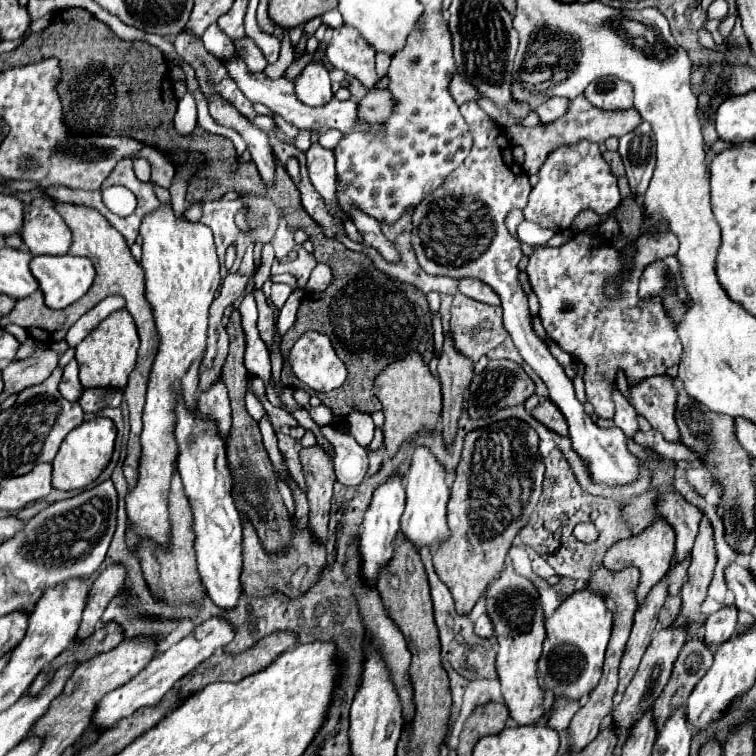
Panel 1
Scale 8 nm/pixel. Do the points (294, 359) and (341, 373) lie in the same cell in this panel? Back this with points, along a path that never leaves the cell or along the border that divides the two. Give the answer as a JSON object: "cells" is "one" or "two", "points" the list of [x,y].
{"cells":"one","points":[[301,366]]}

